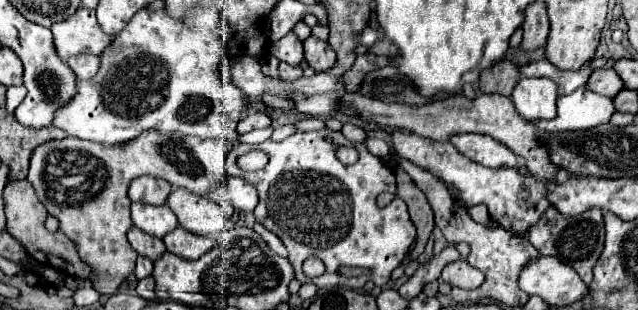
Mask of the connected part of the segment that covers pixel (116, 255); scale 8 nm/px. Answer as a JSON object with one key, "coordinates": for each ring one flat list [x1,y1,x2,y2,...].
{"coordinates":[[272,126,265,130,251,130,243,134,237,142,215,142,215,140,201,140,201,138,191,138,191,136,181,136,173,134,169,138,159,136,155,130,143,132,139,138,123,144,123,146,99,146,95,142,87,142,81,138,63,138,63,140,51,140,35,148,31,156,31,166,29,166,29,182,33,184,39,200,47,208,51,216,59,220,59,230,77,246,79,256,83,262,87,262,93,270,91,284,97,292,101,294,115,294,119,284,135,272,135,260,137,252,131,248,127,240,127,232,133,226,133,220,130,213,131,201,127,196,127,188,133,178,137,176,155,176,167,180,173,188,187,188,195,194,209,196,215,192,219,182,225,182,225,156,231,152,235,144,259,144,265,142,272,135,274,129]]}

